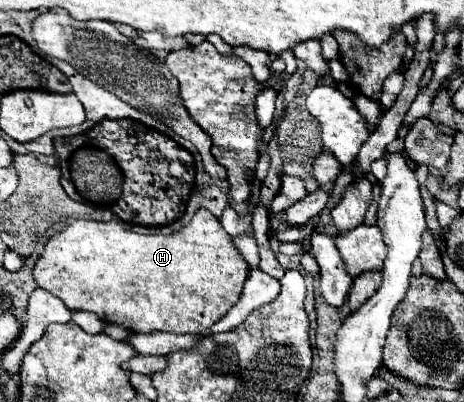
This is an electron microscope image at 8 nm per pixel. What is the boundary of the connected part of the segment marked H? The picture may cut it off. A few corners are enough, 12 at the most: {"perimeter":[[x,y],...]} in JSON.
{"perimeter":[[206,208],[168,236],[74,220],[38,286],[132,332],[208,332],[248,264]]}

